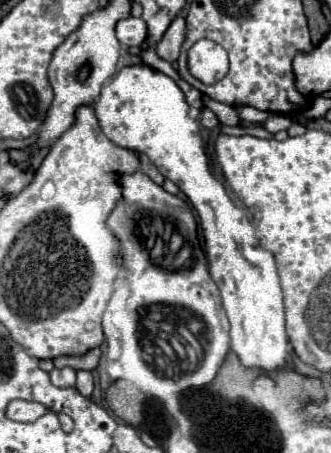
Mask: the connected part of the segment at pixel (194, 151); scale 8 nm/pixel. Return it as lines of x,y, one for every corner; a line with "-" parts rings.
132,65
124,67
100,93
98,101
94,103
96,117
100,127
108,139
118,143
120,147
130,147
132,151
146,153
146,157
158,167
158,171
174,181
178,189
190,199
192,207
200,217
200,225
204,229
206,239
206,255
210,275
216,281
222,297
222,305
226,309
228,321
232,325
230,339
232,351
238,355
240,363
250,369
260,369
264,373
280,371
288,363
288,335
284,329
284,303
282,303
282,289
280,279
276,273
276,261
270,251
258,247
256,231
252,225
252,218
246,215
244,209
236,207
230,197
226,195
222,183
214,179
208,169
208,157
202,147
202,139
198,135
198,123
188,117
188,103
180,87
164,73
148,67
148,65

